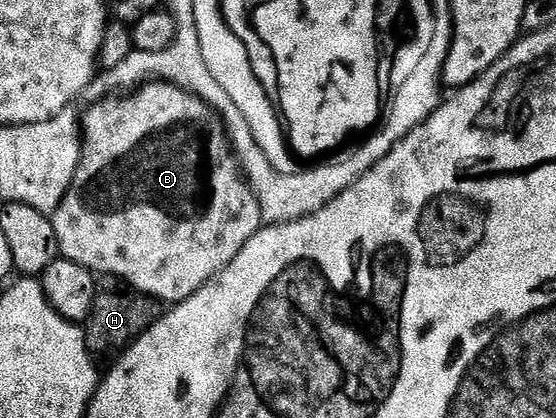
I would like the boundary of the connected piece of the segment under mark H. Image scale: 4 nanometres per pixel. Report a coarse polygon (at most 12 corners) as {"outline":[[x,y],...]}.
{"outline":[[104,275],[84,324],[91,356],[117,357],[164,314]]}

